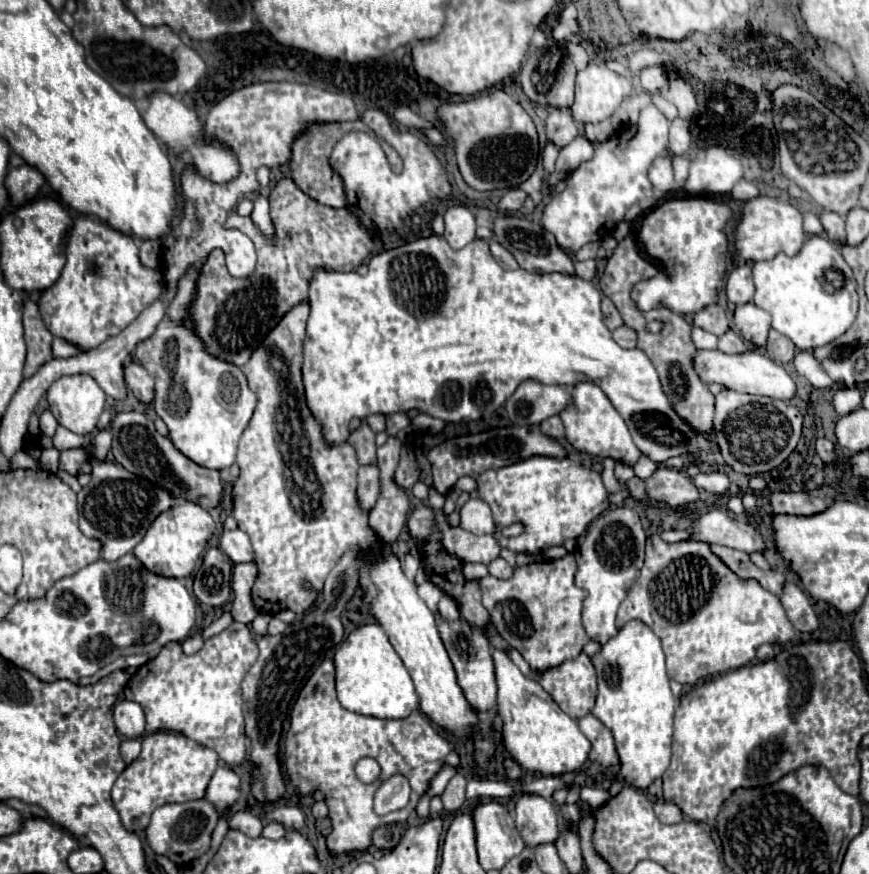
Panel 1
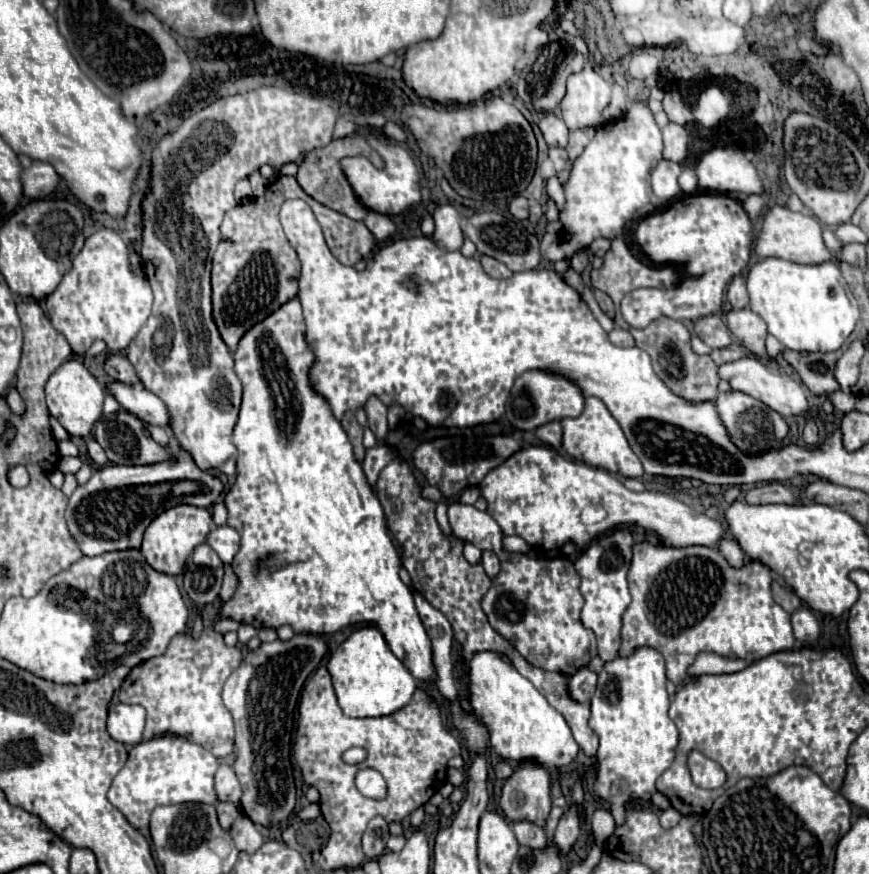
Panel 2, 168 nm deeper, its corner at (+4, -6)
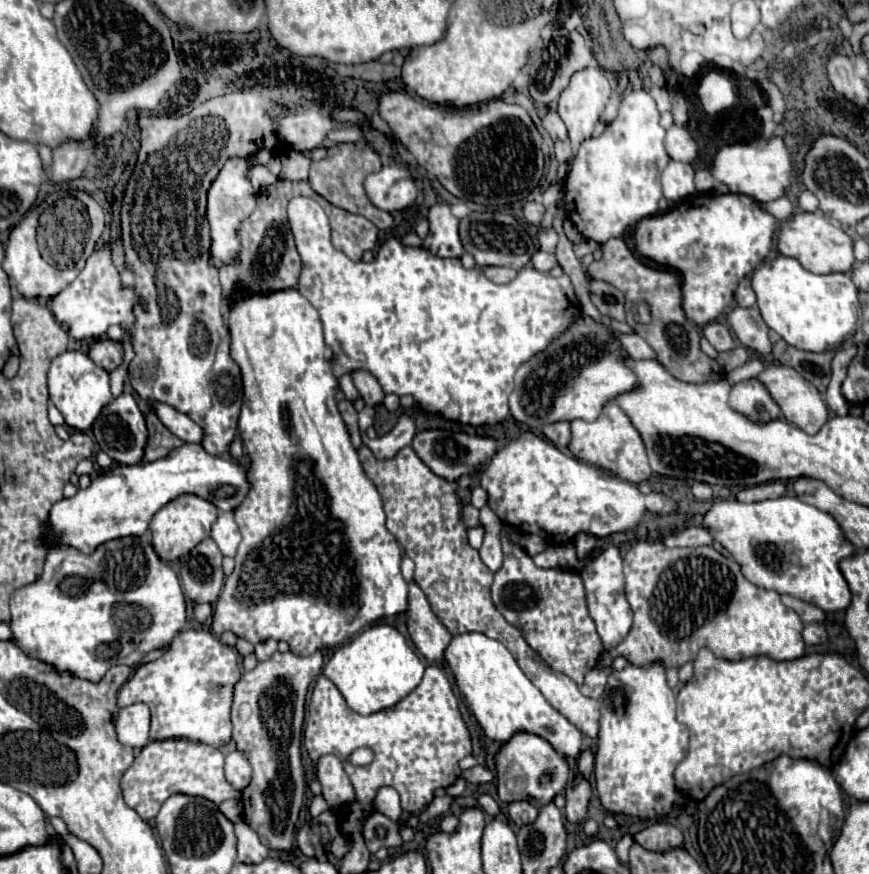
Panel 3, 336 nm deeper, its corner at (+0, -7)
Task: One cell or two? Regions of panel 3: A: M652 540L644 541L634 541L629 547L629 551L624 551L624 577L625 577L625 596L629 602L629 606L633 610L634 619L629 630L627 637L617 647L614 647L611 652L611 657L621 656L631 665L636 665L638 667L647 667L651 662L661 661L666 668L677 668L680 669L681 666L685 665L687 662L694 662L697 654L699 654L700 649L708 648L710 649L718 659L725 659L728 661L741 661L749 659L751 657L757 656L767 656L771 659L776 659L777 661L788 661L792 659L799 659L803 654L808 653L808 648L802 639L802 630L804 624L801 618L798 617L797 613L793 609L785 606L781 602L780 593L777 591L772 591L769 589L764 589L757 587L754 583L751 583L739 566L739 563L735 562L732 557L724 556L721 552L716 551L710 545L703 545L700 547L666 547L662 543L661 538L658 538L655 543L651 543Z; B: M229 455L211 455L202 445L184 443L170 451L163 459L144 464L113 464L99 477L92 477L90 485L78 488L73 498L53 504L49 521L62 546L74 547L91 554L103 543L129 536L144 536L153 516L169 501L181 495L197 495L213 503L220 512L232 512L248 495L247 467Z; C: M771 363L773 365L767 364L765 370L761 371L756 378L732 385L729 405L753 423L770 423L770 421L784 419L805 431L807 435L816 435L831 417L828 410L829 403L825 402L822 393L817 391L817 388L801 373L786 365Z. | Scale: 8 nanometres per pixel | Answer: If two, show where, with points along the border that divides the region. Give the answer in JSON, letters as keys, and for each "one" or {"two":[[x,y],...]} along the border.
{"A":"one","B":"one","C":{"two":[[755,378],[764,386],[780,409],[783,418]]}}

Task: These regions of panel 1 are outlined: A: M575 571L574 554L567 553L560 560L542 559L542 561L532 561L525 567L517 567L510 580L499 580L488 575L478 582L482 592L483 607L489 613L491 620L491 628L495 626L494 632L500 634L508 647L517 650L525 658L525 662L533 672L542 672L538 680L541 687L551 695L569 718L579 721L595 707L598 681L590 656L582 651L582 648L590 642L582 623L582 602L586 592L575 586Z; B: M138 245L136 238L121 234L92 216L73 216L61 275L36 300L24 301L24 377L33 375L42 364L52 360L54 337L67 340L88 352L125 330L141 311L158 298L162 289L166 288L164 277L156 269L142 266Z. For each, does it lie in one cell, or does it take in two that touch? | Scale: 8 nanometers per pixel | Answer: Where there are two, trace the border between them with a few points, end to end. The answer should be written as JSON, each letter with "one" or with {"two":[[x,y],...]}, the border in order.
{"A":{"two":[[581,651],[575,656],[565,659],[553,667],[549,667],[542,673]]},"B":{"two":[[36,299],[42,323],[54,336]]}}

